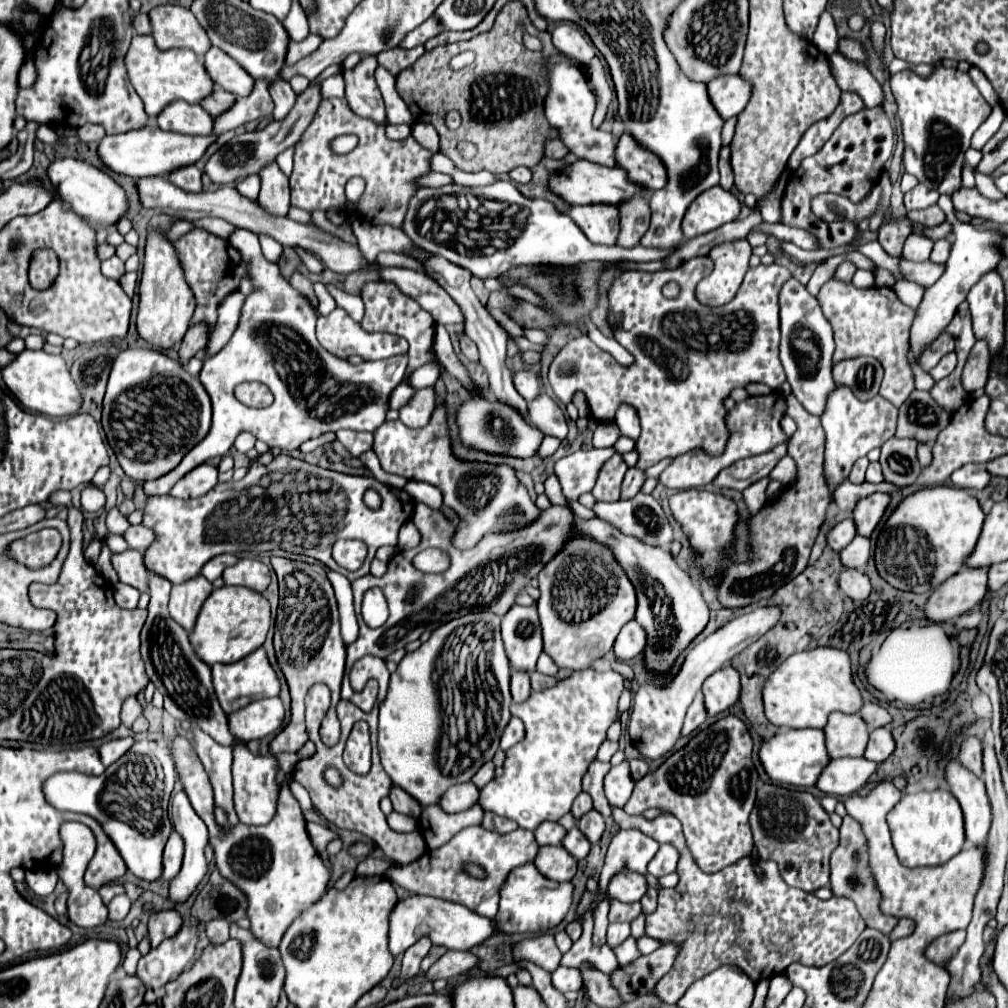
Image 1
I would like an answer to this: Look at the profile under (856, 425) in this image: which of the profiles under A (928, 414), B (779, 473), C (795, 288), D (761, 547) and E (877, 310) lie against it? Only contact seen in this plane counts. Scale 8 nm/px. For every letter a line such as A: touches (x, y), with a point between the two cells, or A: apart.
A: touches (896, 421)
B: apart
C: touches (826, 398)
D: touches (823, 454)
E: touches (888, 400)

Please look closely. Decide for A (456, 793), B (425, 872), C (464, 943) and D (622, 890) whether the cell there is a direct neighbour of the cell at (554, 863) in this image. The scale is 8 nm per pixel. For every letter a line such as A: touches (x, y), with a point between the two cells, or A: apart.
A: apart
B: touches (536, 854)
C: apart
D: apart

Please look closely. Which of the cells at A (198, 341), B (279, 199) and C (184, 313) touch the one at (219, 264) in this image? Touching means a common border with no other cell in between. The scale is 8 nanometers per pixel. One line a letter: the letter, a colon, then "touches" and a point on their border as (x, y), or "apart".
A: touches (202, 323)
B: apart
C: touches (185, 282)

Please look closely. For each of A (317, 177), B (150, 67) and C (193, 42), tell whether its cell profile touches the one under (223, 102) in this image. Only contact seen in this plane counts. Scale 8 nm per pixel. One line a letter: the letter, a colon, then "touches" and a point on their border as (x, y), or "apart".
A: apart
B: touches (207, 95)
C: apart

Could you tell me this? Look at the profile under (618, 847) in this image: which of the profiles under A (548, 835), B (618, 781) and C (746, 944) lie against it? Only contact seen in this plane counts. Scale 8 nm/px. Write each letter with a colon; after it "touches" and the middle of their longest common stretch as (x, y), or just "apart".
A: apart
B: apart
C: touches (642, 832)

